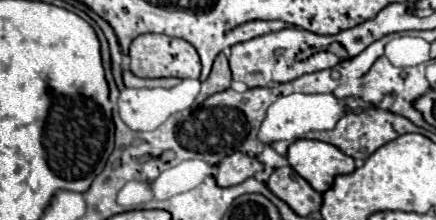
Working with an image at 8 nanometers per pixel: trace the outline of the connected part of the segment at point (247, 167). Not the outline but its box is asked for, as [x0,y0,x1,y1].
[214,152,262,188]

